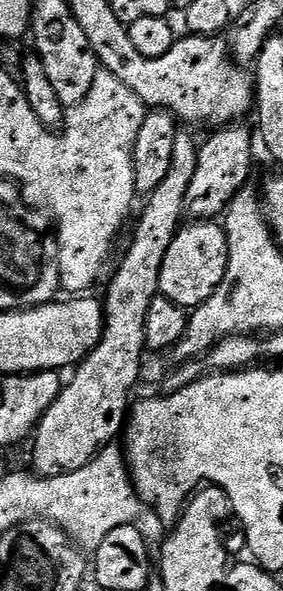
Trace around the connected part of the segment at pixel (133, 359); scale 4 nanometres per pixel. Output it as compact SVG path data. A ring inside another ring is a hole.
M177 133L170 172L166 172L162 184L147 195L145 202L148 203L132 230L128 251L120 267L113 272L108 291L102 294L104 334L83 362L75 367L74 378L65 384L64 391L35 423L31 469L39 477L66 476L77 471L121 435L128 418L130 394L141 381L140 361L146 355L146 315L150 313L150 304L154 304L160 294L162 260L166 260L174 236L182 229L186 218L186 192L190 192L190 180L194 180L197 168L198 138Z

